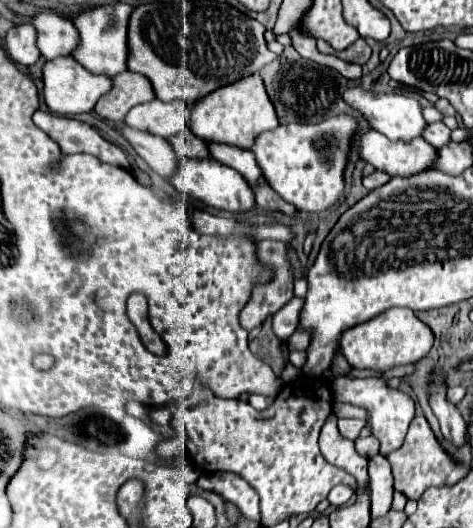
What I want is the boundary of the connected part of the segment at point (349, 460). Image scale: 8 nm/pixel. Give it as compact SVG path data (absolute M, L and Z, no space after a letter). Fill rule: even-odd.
M334 414L328 418L328 422L324 424L324 428L320 432L320 450L322 450L322 456L330 464L334 464L338 468L344 468L346 472L356 476L356 480L360 484L368 482L368 472L366 472L368 470L368 460L362 458L356 452L354 442L340 436Z

